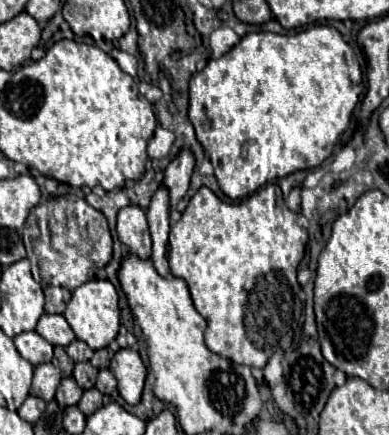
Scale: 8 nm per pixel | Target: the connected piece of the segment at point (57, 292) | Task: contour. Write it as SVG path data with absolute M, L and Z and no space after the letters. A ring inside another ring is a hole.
M47 287L45 289L45 311L47 313L63 313L67 307L69 293L63 287Z

